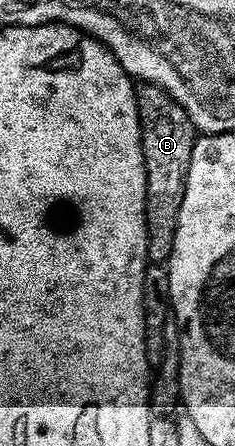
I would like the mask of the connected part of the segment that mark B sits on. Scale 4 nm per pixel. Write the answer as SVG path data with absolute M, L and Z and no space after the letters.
M141 82L136 87L137 115L141 133L141 151L145 165L145 219L147 220L147 252L149 262L168 263L175 244L175 228L179 224L179 208L183 208L183 192L187 168L191 164L191 148L195 127L187 112L166 94L163 88Z

